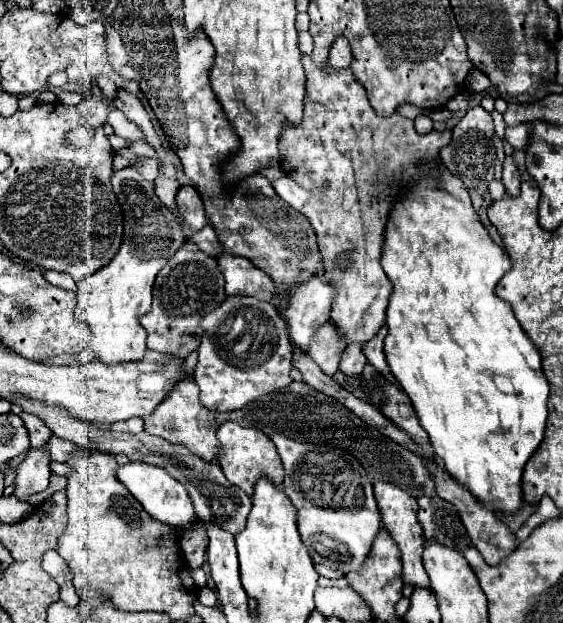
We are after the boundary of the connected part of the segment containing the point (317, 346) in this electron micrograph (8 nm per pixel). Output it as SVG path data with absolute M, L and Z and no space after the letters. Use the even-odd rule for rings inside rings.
M327 321L311 339L309 345L309 357L327 373L327 375L335 375L335 371L339 369L339 361L341 361L341 353L345 351L347 343L343 341L341 329L333 323Z

